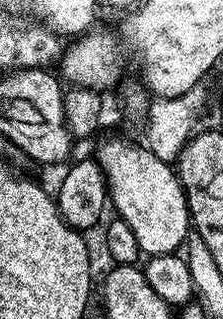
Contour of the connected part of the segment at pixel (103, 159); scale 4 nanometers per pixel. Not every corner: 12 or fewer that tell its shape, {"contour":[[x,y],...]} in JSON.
{"contour":[[145,144],[98,145],[108,201],[150,257],[192,232],[178,174]]}

